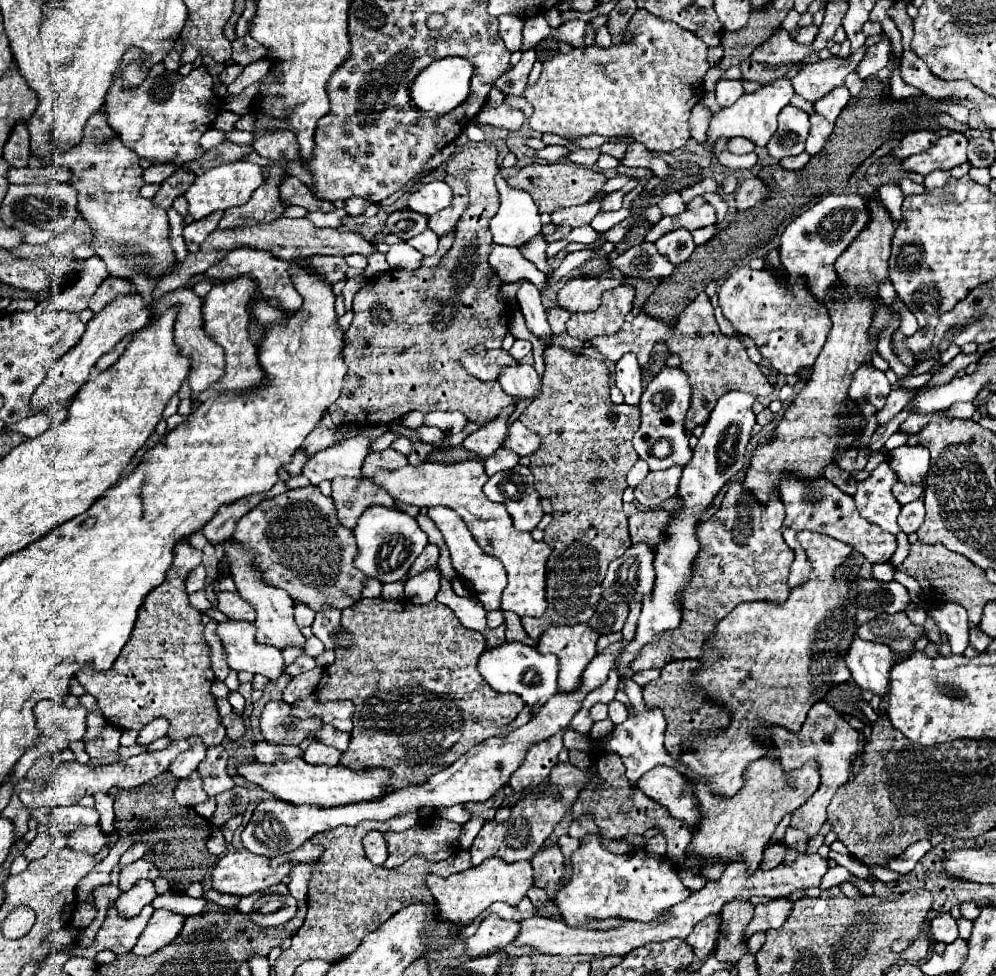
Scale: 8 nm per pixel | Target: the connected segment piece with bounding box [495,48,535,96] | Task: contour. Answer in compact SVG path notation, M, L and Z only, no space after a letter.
M529 48L529 50L523 50L523 56L519 60L519 64L515 64L513 68L509 68L497 82L495 86L507 94L507 96L521 96L527 88L527 76L531 72L535 64L535 50Z

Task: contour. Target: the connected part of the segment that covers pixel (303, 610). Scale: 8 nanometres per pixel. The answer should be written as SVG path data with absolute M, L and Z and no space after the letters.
M297 604L297 606L295 606L295 620L297 620L297 626L299 626L299 628L311 626L313 618L315 618L315 612L309 610L309 606L305 606L305 604Z

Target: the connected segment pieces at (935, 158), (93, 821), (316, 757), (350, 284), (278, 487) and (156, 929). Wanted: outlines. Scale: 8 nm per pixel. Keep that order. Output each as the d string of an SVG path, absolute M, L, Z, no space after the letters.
M951 134L939 138L939 144L929 150L905 158L903 168L927 176L933 170L951 170L963 162L967 162L967 138L961 134Z
M79 804L71 808L39 808L31 812L39 822L49 824L51 828L57 828L63 834L75 832L83 826L97 826L99 814L95 808L83 808Z
M311 742L311 746L303 754L303 760L309 764L335 766L335 764L339 764L339 756L341 756L339 750L335 750L331 746L323 746L321 742Z
M363 276L350 278L346 281L346 284L341 293L344 298L346 311L352 309L352 301L354 299L354 296L365 285L366 282L366 278L364 278Z
M279 480L279 482L277 482L271 490L267 490L267 492L255 494L255 496L251 496L251 498L245 498L243 502L239 502L239 504L235 504L235 506L223 506L223 510L219 510L219 514L201 530L203 536L205 536L207 542L213 544L213 546L227 542L227 540L231 538L233 530L235 530L235 522L237 522L241 516L245 516L249 510L253 510L259 502L263 502L263 500L267 500L267 498L275 498L275 496L283 494L285 490L287 490L285 482Z
M155 910L131 952L139 956L149 956L161 950L163 946L171 944L179 936L183 924L185 924L183 914L177 914L171 910Z

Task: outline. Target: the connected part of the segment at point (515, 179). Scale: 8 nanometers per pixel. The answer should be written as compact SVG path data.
M557 162L557 164L529 164L525 168L521 168L515 176L507 178L507 184L513 188L521 188L527 190L539 212L555 212L559 208L567 208L567 206L579 206L579 204L587 204L593 194L597 190L603 188L605 184L605 176L599 170L591 170L585 166L575 166L575 164L565 164L565 162Z

